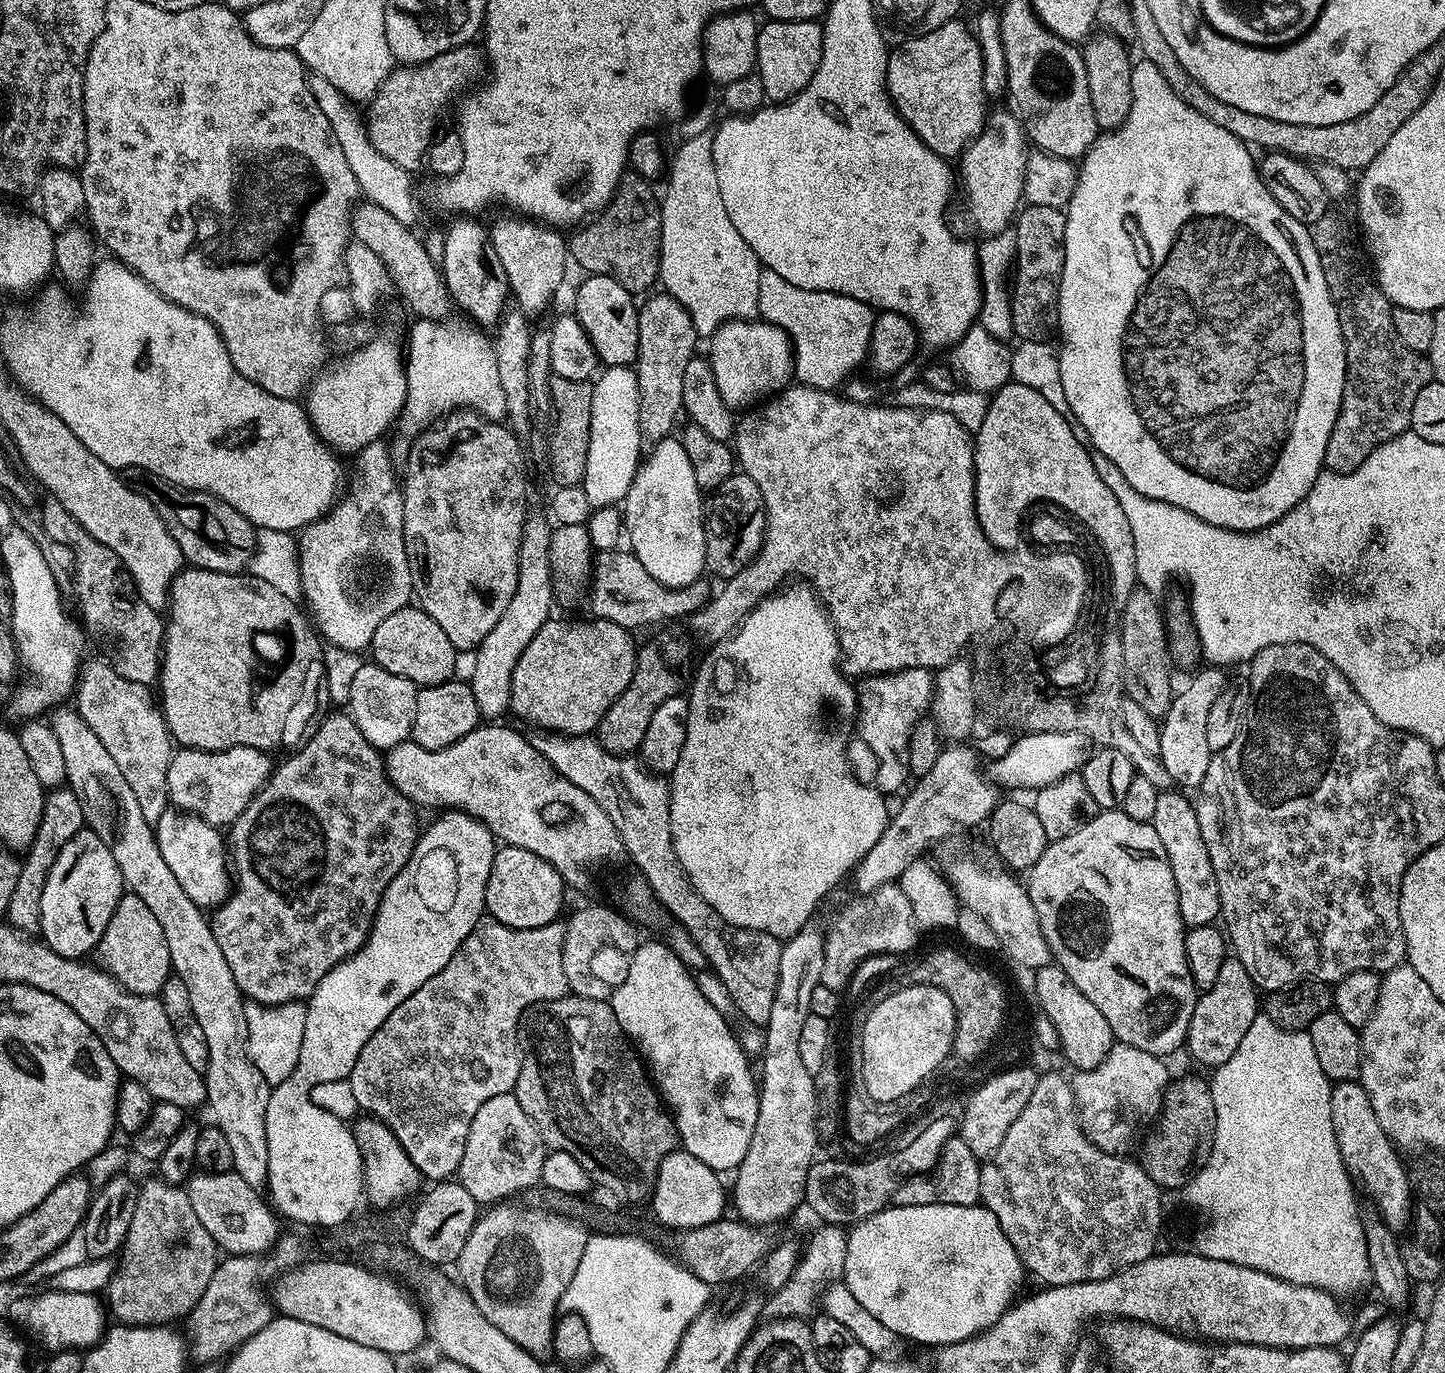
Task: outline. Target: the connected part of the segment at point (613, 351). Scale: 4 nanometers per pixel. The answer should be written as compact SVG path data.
M605 276L583 277L580 289L576 292L576 308L574 315L593 343L594 350L601 365L613 368L622 366L627 368L635 365L638 354L638 318L640 310L633 293L626 291L614 278Z

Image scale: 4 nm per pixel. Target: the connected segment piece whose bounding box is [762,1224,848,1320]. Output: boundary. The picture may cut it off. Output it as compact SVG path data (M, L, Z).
M841 1225L820 1226L820 1229L808 1241L803 1241L800 1260L796 1268L787 1282L769 1295L772 1297L769 1298L768 1305L762 1308L763 1315L765 1312L765 1317L781 1320L811 1317L817 1311L828 1285L837 1283L843 1277L847 1241L848 1232Z

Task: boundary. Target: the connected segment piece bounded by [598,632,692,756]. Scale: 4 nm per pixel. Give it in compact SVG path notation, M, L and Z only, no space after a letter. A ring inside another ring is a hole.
M660 632L649 638L645 644L639 645L636 653L636 669L634 678L630 678L630 686L618 694L614 706L606 710L598 729L600 745L610 754L632 756L641 751L641 744L649 729L650 718L654 710L667 699L681 695L686 688L686 676L676 668L684 668L692 656L692 648L688 640L680 632Z

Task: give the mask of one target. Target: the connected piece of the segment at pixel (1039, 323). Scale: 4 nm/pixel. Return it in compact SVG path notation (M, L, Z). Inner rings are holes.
M1028 204L1014 220L1016 263L1010 280L1014 333L1021 341L1051 341L1060 322L1060 279L1066 262L1066 212Z

